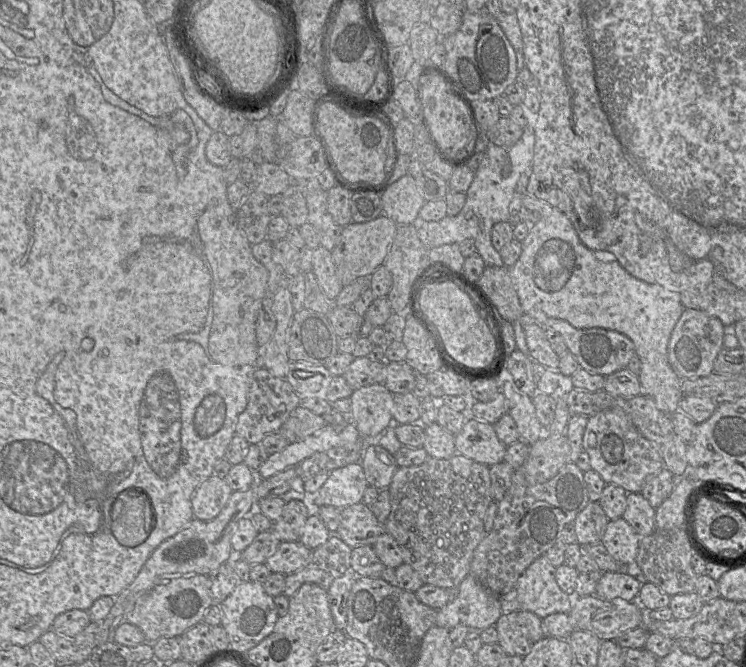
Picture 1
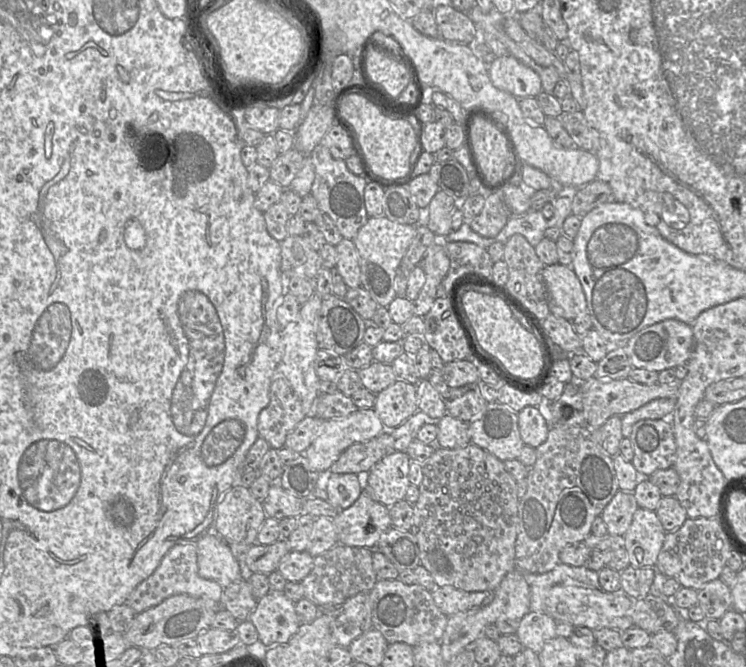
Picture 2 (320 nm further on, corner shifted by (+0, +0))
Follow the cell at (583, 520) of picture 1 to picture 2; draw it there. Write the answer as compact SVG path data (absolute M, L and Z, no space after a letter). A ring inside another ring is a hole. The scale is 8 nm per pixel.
M619 490L606 505L600 517L605 522L608 533L624 536L638 508L633 492Z

